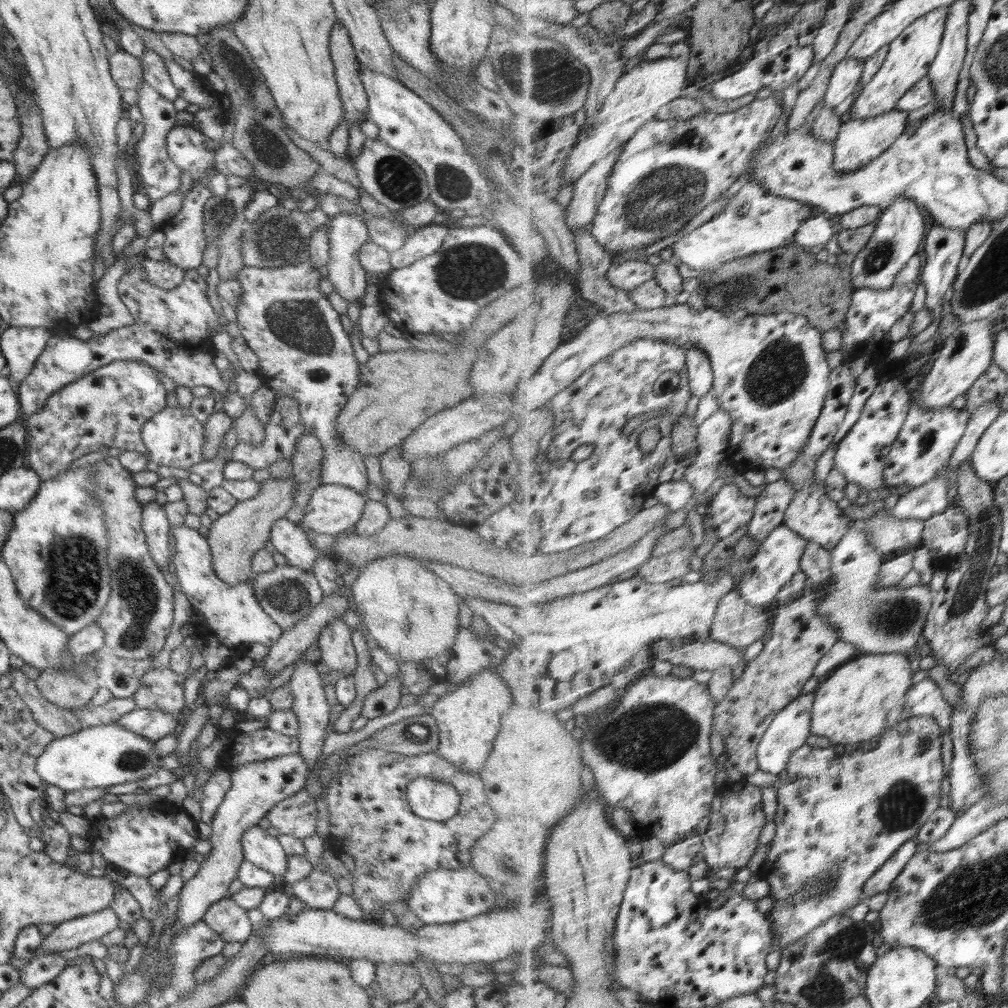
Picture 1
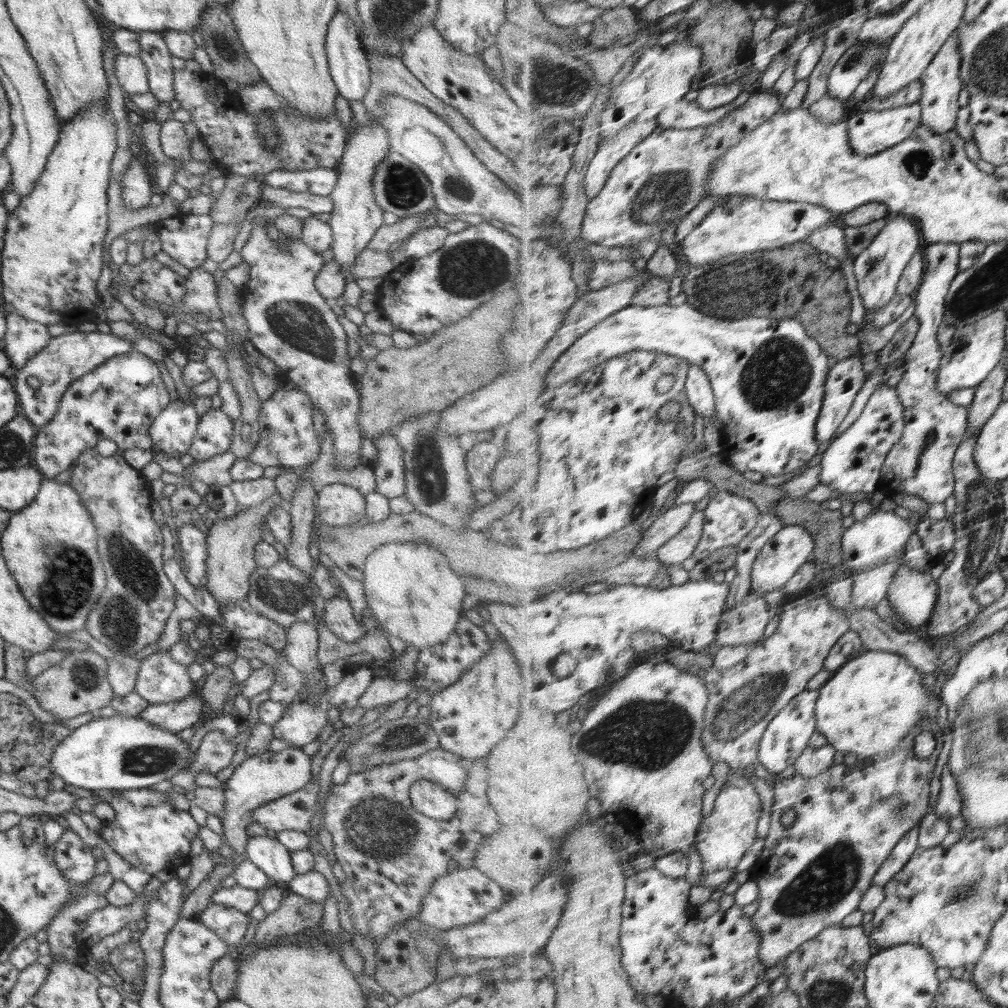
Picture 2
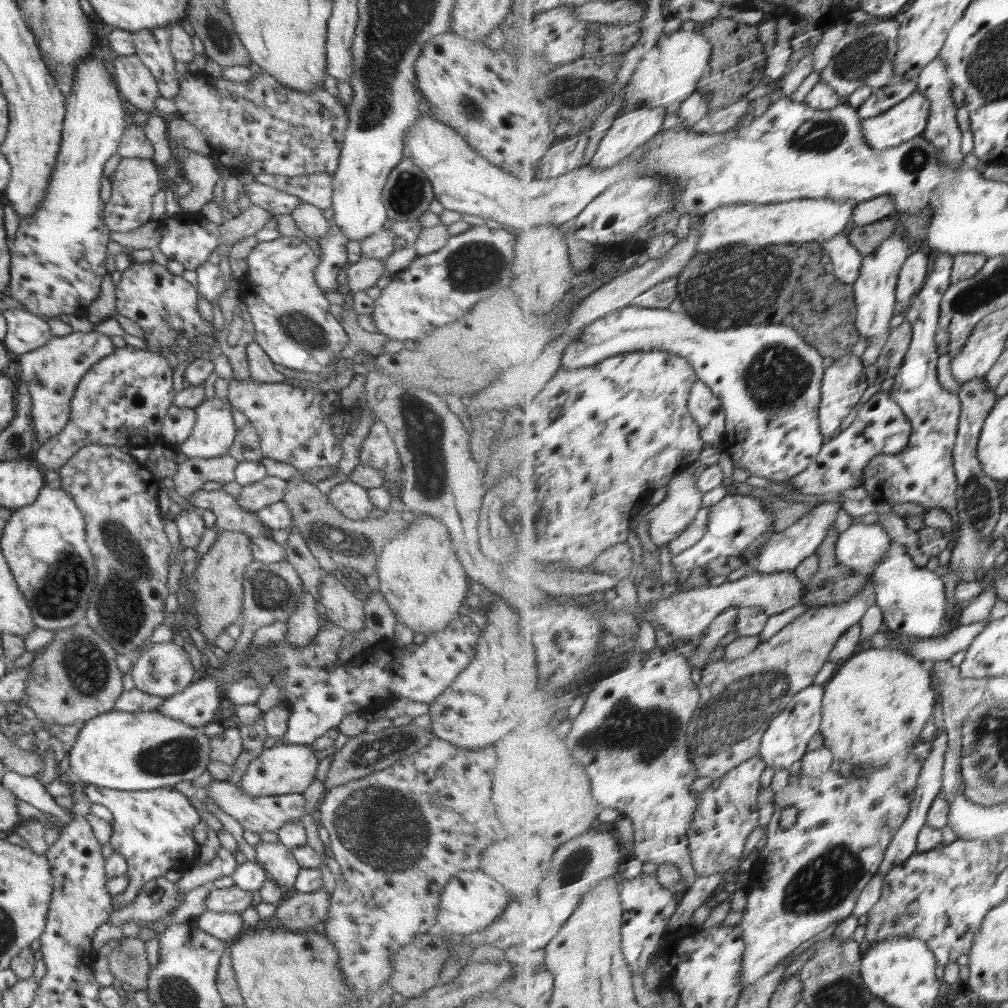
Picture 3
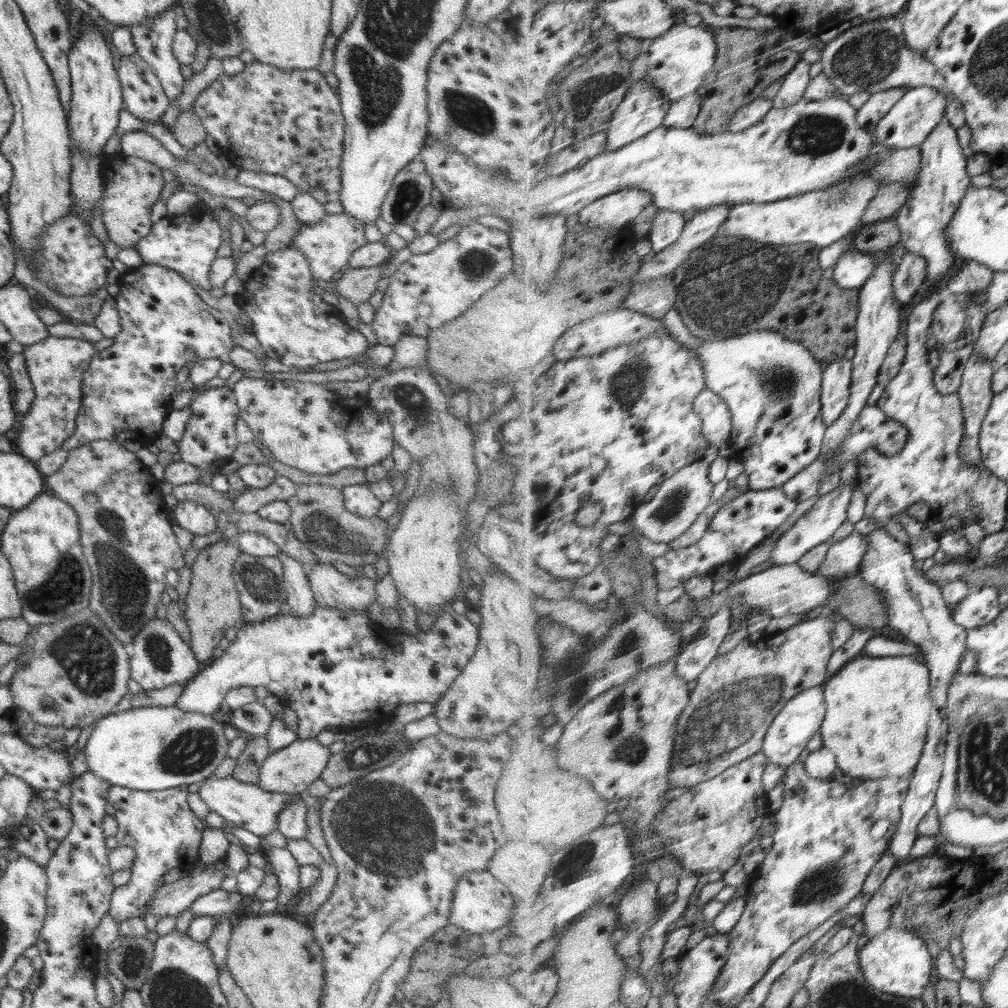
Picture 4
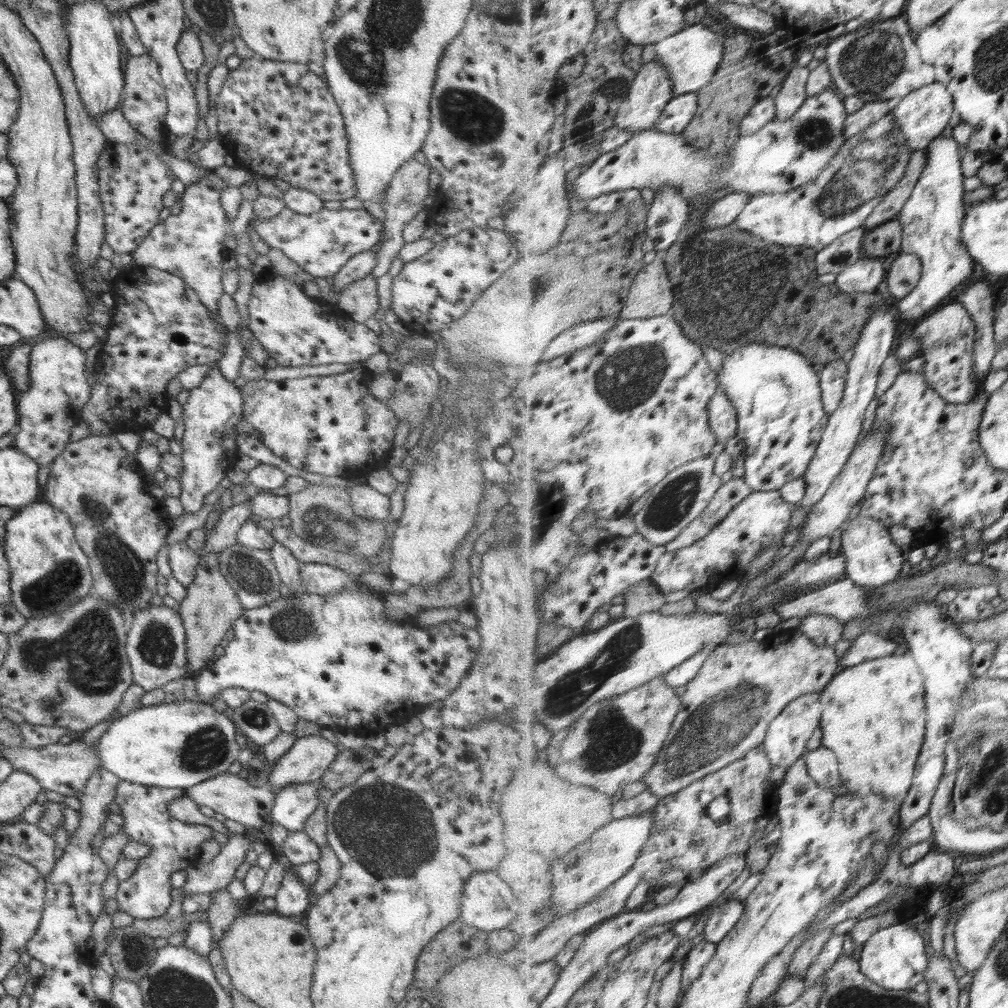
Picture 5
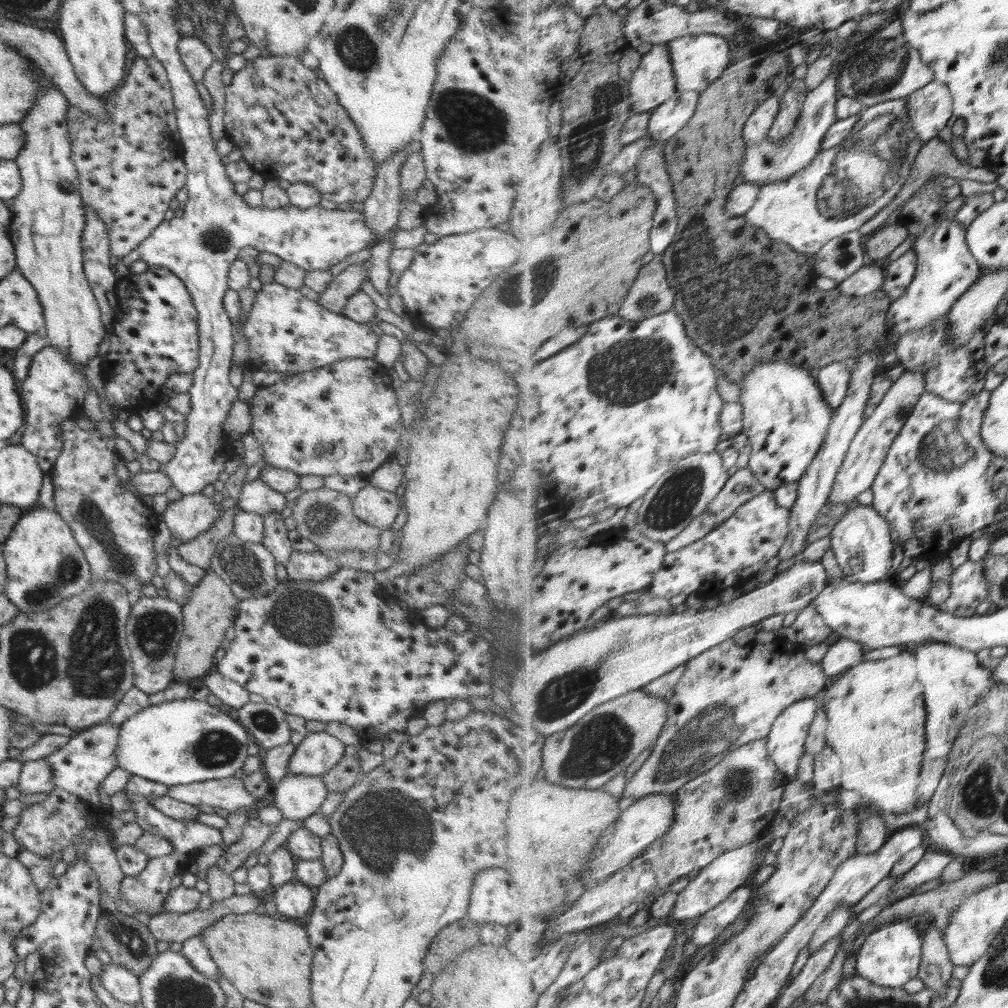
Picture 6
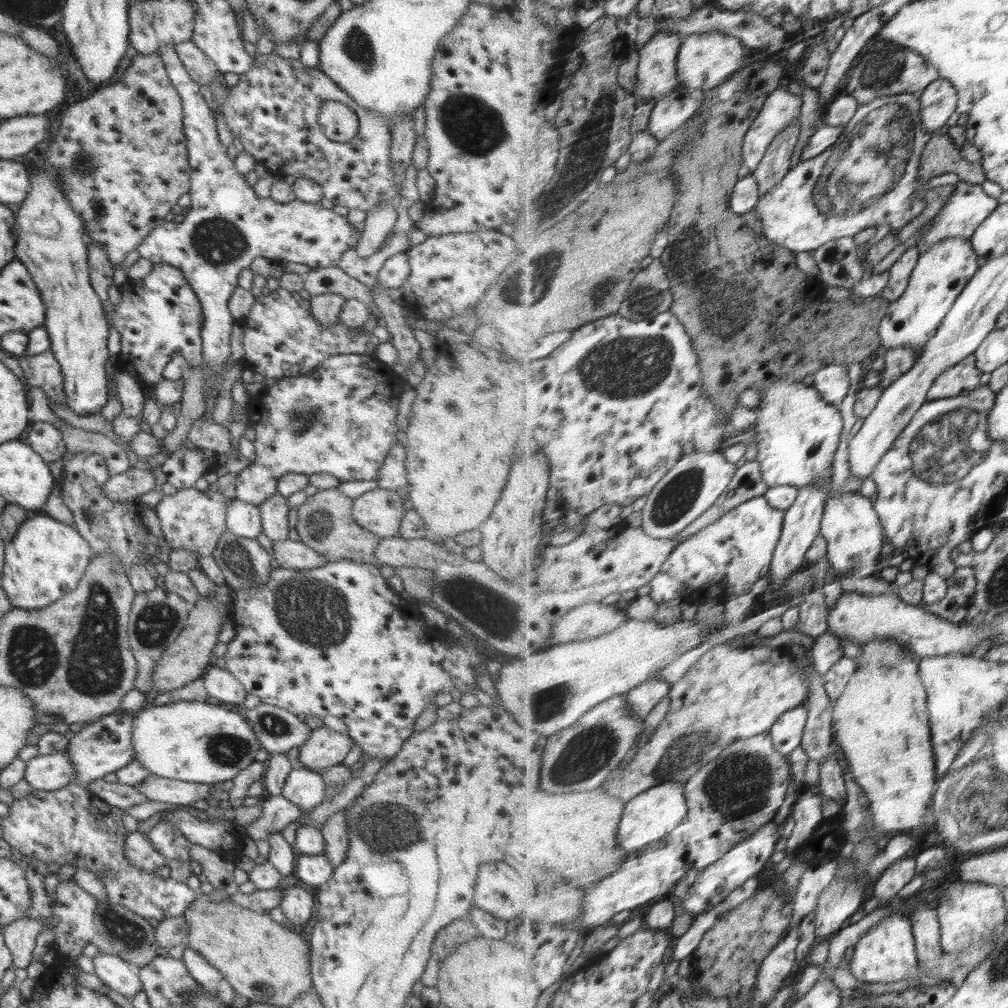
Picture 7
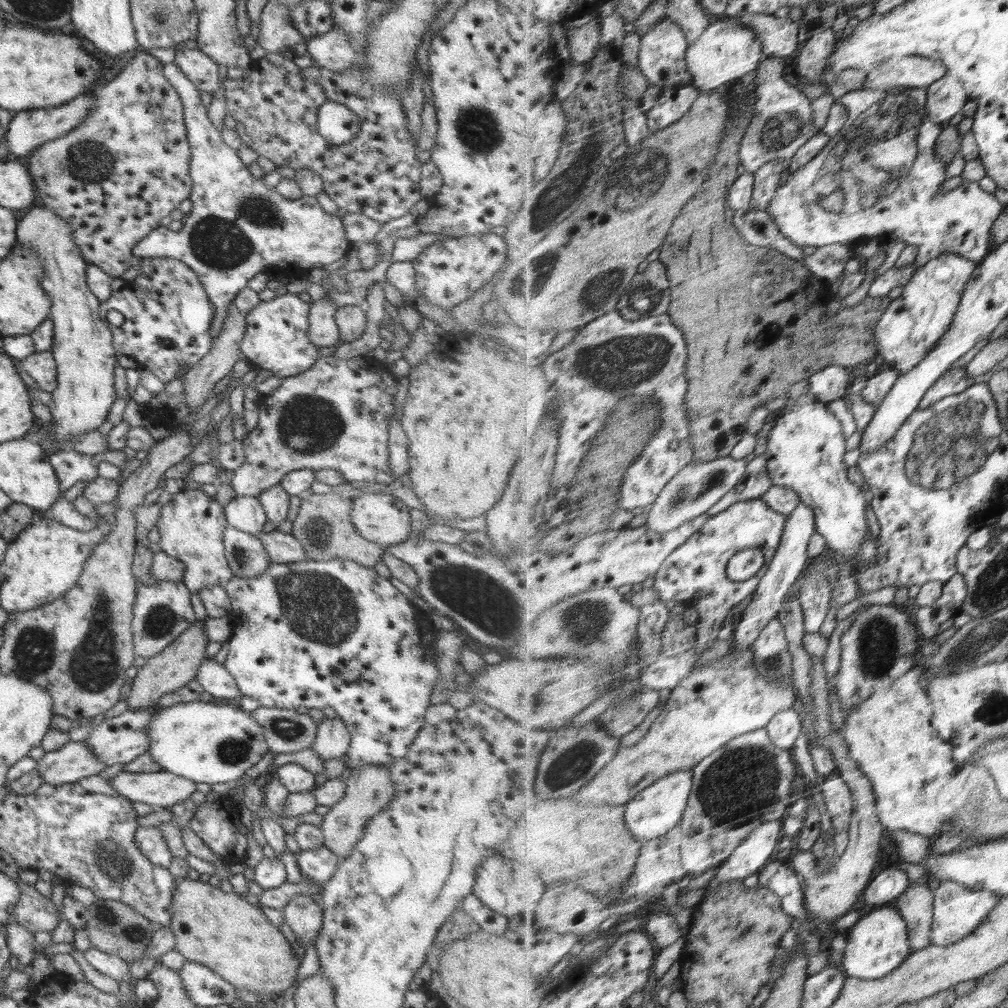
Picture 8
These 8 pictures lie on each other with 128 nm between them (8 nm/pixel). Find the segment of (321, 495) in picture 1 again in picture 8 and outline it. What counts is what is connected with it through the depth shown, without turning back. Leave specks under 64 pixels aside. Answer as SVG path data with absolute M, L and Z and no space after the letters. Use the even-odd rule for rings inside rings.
M363 494L353 499L350 518L354 528L362 538L379 544L381 547L398 544L410 535L410 507L393 494Z

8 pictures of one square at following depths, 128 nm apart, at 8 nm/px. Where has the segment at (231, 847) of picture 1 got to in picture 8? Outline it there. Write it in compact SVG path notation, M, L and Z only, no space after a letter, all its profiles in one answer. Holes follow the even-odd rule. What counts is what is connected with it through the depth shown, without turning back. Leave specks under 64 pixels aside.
M325 716L321 721L317 724L316 739L310 748L319 754L323 762L345 756L351 746L351 737L344 721L338 716Z

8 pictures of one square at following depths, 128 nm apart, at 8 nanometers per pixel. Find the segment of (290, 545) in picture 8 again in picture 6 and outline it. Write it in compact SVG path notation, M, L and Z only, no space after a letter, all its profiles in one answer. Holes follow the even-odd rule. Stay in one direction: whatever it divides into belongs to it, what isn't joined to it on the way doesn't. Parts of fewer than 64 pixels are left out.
M292 551L285 568L295 581L323 581L338 570L339 566L322 553Z

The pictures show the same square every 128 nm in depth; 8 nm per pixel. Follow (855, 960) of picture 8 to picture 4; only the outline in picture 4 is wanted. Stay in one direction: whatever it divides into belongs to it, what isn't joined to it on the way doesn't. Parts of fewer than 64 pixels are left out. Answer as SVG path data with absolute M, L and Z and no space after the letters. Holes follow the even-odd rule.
M906 927L890 928L868 940L861 951L861 964L867 979L879 991L915 999L924 996L934 972L934 958L926 941Z

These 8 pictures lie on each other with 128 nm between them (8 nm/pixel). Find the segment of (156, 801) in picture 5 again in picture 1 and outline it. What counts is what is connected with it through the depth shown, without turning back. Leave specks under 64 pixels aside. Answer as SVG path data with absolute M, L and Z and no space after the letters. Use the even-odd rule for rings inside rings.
M164 801L122 811L110 819L101 817L93 821L86 839L91 844L91 852L98 850L109 863L146 878L166 869L175 861L184 860L187 851L193 848L199 838L196 823L182 804Z

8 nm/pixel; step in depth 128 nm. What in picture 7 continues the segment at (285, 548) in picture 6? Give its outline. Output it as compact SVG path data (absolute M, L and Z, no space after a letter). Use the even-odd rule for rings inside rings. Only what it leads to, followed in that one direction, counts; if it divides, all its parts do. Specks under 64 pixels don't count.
M275 493L259 504L263 533L273 542L289 538L288 501L285 496Z

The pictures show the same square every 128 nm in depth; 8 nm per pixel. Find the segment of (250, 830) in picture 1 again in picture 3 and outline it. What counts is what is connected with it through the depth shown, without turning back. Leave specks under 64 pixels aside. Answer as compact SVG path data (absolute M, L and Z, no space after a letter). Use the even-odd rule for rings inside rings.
M263 840L253 848L255 862L263 866L270 880L287 893L293 892L301 866L296 862L291 849L280 842L270 843Z

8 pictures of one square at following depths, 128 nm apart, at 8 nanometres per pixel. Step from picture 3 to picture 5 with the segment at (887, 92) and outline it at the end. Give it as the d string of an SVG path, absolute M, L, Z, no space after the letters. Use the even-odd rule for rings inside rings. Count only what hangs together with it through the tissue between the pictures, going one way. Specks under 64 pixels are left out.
M900 98L867 103L862 111L856 112L856 114L850 115L850 118L848 118L848 122L846 122L846 137L850 139L852 136L868 130L874 122L878 122L886 114L892 114L892 112L896 111L900 103Z

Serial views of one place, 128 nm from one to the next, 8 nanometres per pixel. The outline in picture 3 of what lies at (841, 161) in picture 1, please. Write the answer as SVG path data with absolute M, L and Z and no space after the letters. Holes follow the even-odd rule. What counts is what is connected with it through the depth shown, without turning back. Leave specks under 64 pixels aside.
M918 90L886 113L876 118L861 119L867 143L872 148L886 150L925 135L932 106L932 99Z

